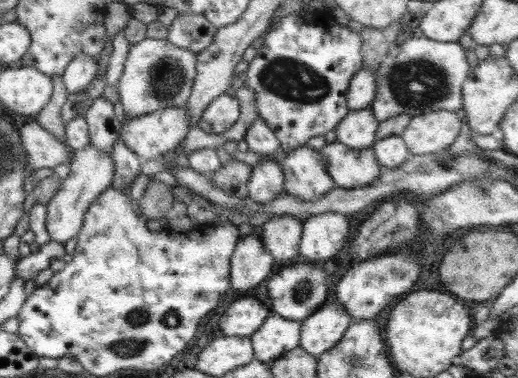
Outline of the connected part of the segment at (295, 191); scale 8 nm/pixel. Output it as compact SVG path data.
M307 145L287 152L279 166L285 176L284 192L299 202L313 202L336 185L325 170L321 152Z

